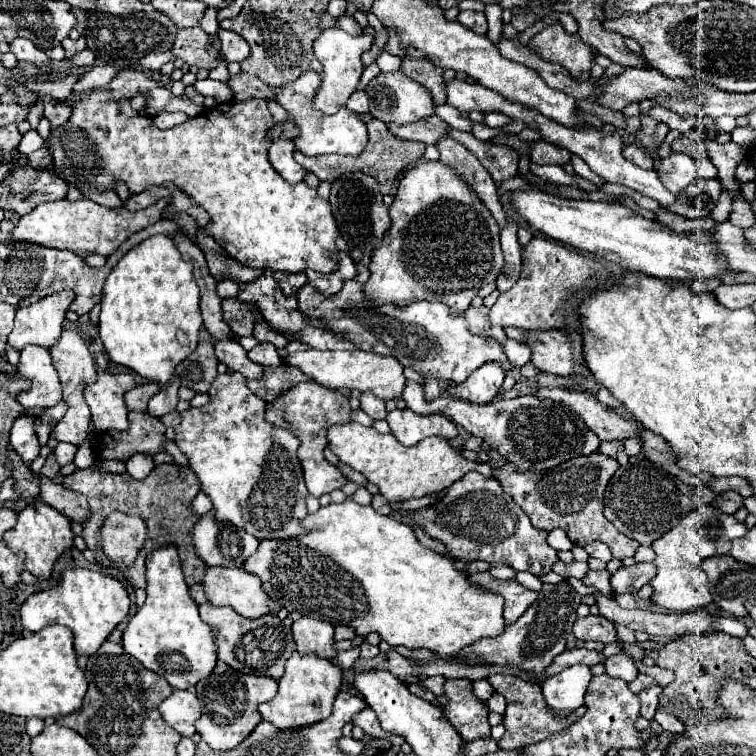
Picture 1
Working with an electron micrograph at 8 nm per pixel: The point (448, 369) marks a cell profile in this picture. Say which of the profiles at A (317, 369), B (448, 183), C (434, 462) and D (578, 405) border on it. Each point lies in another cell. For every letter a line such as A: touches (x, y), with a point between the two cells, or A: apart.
A: touches (381, 354)
B: touches (410, 301)
C: apart
D: apart

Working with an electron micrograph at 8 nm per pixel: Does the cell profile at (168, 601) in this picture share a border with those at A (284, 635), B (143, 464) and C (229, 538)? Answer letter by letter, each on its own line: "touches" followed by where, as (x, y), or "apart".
A: touches (212, 631)
B: apart
C: apart

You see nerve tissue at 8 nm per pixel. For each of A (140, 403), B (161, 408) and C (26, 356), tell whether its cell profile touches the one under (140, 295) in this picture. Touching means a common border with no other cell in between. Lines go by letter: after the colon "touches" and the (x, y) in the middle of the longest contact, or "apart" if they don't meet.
A: touches (155, 382)
B: touches (168, 381)
C: apart

